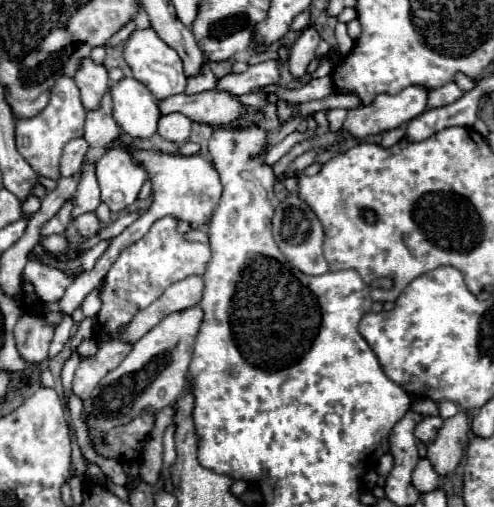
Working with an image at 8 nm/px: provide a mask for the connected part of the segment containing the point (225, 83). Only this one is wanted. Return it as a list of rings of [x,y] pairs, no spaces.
[[[265,61],[259,65],[251,65],[241,75],[229,73],[229,75],[217,79],[213,89],[223,89],[223,91],[229,91],[233,95],[241,95],[241,93],[257,91],[265,85],[271,85],[277,79],[279,79],[279,63],[277,61]]]

